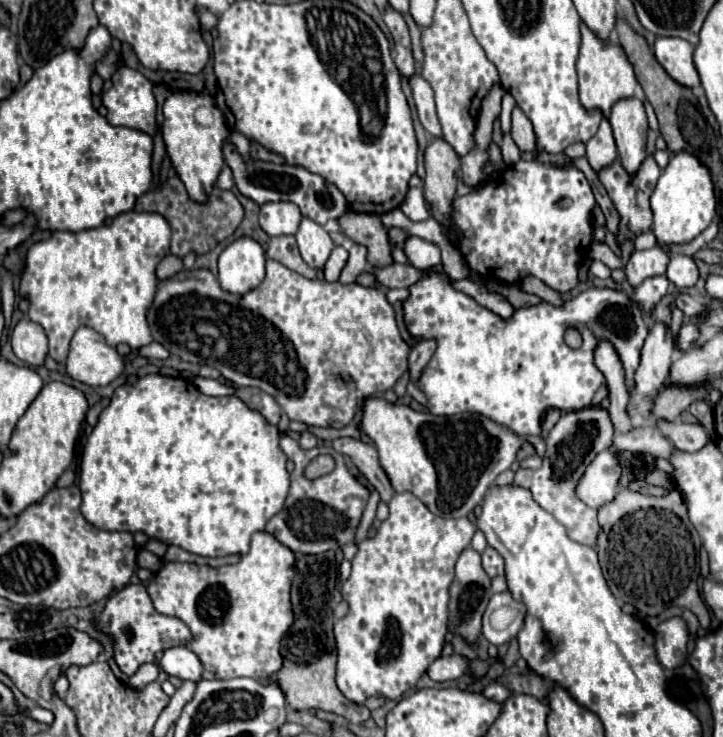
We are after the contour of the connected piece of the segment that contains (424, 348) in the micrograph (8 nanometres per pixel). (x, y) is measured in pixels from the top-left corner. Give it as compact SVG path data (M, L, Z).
M421 340L415 344L415 348L411 350L411 356L409 356L409 372L411 372L413 380L419 378L421 370L427 366L433 352L435 352L435 340Z

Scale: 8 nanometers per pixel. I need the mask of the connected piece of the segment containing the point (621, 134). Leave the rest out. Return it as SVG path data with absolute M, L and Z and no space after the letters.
M637 96L617 100L611 106L609 122L613 128L613 136L617 142L619 158L629 174L635 174L641 162L647 156L647 114L643 108L643 100Z

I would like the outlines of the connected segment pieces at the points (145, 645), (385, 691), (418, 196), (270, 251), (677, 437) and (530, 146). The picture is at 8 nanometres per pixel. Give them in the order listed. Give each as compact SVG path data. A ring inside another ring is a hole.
M129 584L123 590L119 590L117 594L113 594L103 612L97 618L97 626L111 634L115 640L115 662L119 664L119 668L131 676L135 674L135 670L145 664L145 662L153 662L163 650L173 648L173 646L185 646L191 642L191 630L187 628L185 622L181 622L179 618L171 618L171 616L163 616L153 608L153 602L147 594L147 588L143 584Z
M399 492L389 500L389 518L381 522L373 538L357 546L351 576L341 584L341 596L349 604L349 612L335 622L337 686L351 702L363 704L375 694L389 700L401 698L415 688L429 664L441 656L447 636L449 584L455 576L455 562L471 544L475 530L477 526L465 516L455 520L435 516L411 492Z
M422 187L410 188L400 208L414 222L426 220L431 216L424 200Z
M295 236L269 238L267 248L265 248L265 256L271 258L271 260L281 262L289 270L295 270L295 272L299 272L305 278L315 278L315 268L305 264L303 258L299 256L299 248L295 244Z
M657 420L659 430L675 444L679 450L699 450L707 444L707 435L702 425L698 423L667 422L667 420Z
M521 108L513 110L513 128L511 128L511 136L515 140L515 144L521 148L521 152L531 152L535 150L535 132L533 132L533 124L531 120L523 114Z

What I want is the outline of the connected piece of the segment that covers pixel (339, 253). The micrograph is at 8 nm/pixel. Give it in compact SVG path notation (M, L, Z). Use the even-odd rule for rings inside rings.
M335 246L323 272L325 272L325 280L327 282L337 282L339 280L339 274L343 272L345 264L347 264L347 258L349 258L349 252L343 248L343 246Z

